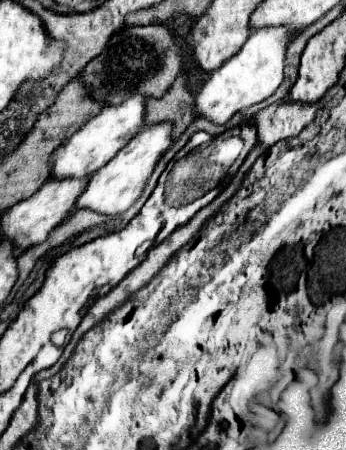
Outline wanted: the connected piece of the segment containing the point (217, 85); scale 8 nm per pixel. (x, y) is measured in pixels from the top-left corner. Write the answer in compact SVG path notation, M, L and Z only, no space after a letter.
M264 27L254 29L242 49L230 57L220 69L212 73L212 77L204 83L200 93L196 95L196 111L198 115L210 119L212 123L226 123L236 111L248 109L256 103L268 99L284 81L284 59L290 41L296 39L300 31L288 27Z

